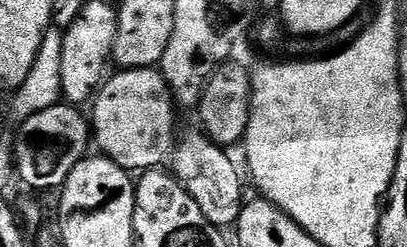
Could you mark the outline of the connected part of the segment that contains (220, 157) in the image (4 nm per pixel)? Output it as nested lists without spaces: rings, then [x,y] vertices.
[[[146,68],[143,70],[122,70],[116,71],[117,75],[106,77],[103,85],[98,89],[92,99],[93,114],[91,113],[92,133],[95,135],[95,142],[101,145],[100,153],[130,172],[144,172],[164,168],[172,174],[185,191],[203,208],[203,216],[215,227],[233,228],[236,227],[241,207],[246,201],[247,195],[241,187],[241,174],[237,166],[228,158],[226,151],[209,138],[208,134],[200,129],[189,130],[181,134],[177,127],[177,114],[179,107],[173,101],[173,94],[169,91],[169,85],[161,75],[160,69]]]

